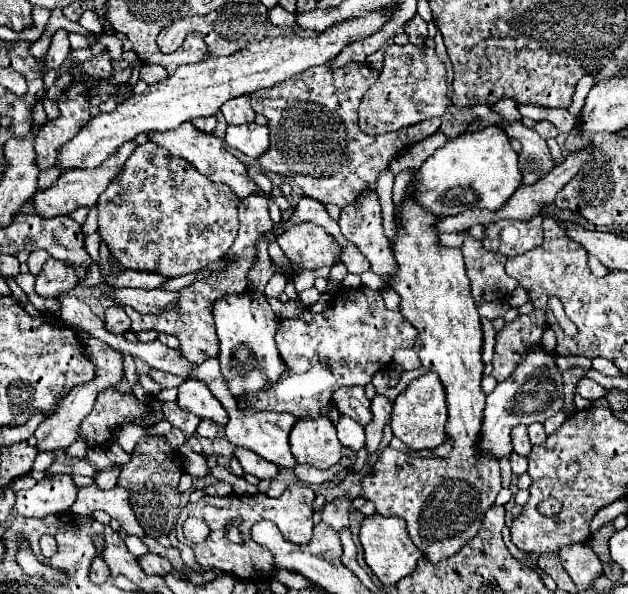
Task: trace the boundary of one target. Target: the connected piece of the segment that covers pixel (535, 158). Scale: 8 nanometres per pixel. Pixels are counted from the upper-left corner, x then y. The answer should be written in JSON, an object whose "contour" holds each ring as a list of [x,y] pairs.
{"contour":[[[523,122],[505,124],[505,134],[509,138],[517,138],[523,146],[519,152],[519,170],[523,174],[523,184],[535,184],[557,166],[549,146],[533,128],[527,128]]]}

